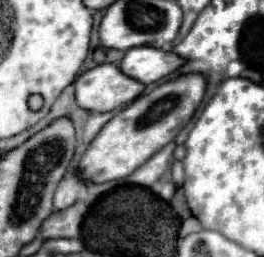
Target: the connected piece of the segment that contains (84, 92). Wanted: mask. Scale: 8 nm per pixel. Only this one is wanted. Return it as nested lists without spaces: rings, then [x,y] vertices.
[[[96,65],[94,69],[82,73],[76,81],[76,103],[90,113],[114,111],[130,101],[134,101],[144,85],[126,77],[116,65]]]

